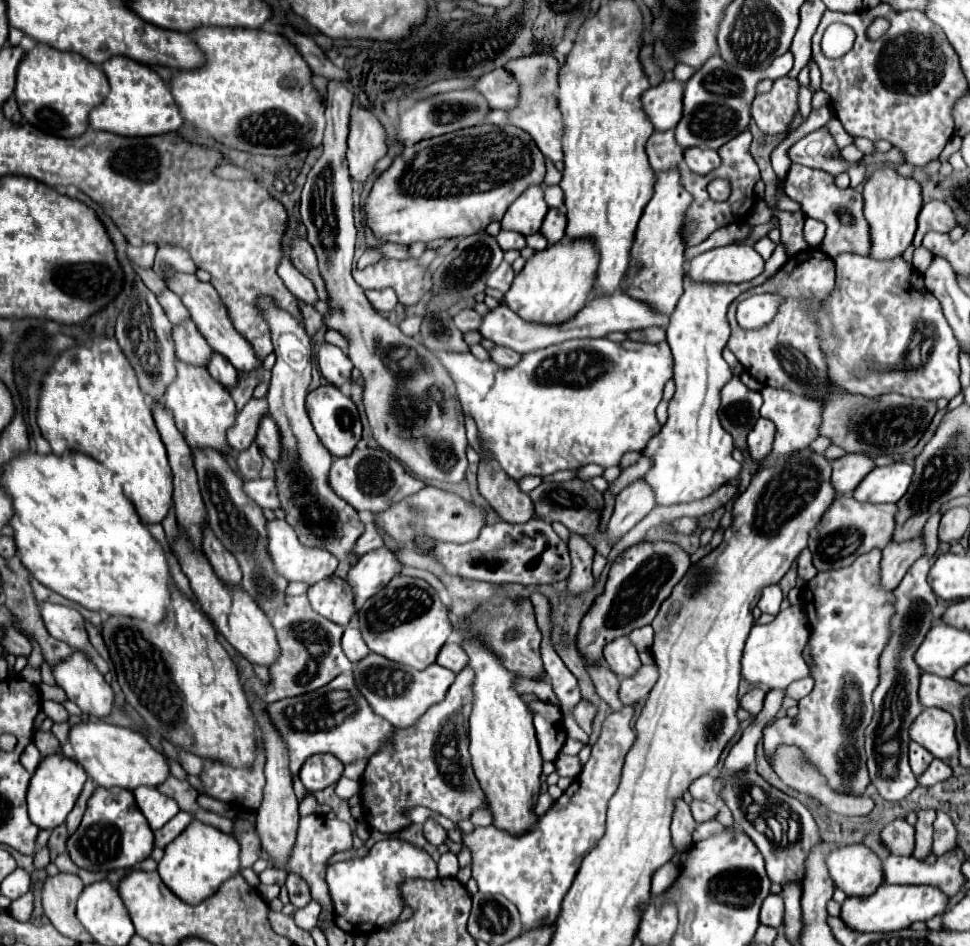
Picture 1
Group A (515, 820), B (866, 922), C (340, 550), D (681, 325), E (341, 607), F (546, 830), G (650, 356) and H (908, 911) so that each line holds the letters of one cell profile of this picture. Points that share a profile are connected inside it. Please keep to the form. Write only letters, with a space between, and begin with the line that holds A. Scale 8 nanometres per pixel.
A
B H
C
D
E
F
G

